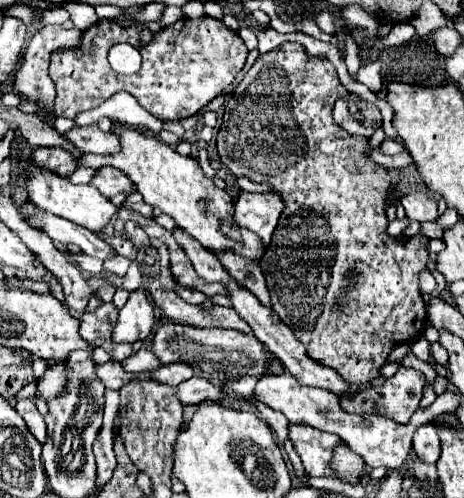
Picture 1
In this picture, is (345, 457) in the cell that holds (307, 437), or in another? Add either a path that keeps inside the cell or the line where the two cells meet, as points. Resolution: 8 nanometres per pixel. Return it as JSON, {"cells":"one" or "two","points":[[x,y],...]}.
{"cells":"two","points":[[335,477],[335,471],[331,468],[330,463],[331,458],[333,457],[333,450],[335,449],[335,446],[338,446],[340,440]]}

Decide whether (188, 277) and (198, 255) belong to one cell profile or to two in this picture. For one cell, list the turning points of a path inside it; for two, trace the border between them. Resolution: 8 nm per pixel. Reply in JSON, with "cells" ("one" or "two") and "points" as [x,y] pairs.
{"cells":"two","points":[[182,248],[193,263],[195,272],[203,280],[210,283],[224,281],[230,287]]}

